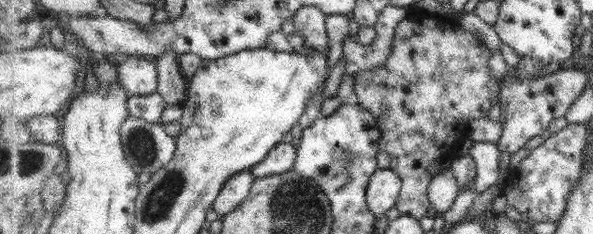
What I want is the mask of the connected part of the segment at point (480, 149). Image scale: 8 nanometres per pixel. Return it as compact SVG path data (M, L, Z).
M473 142L470 156L473 158L475 166L477 166L474 188L479 193L497 184L499 168L501 168L501 156L499 153L500 150L498 150L496 143Z

